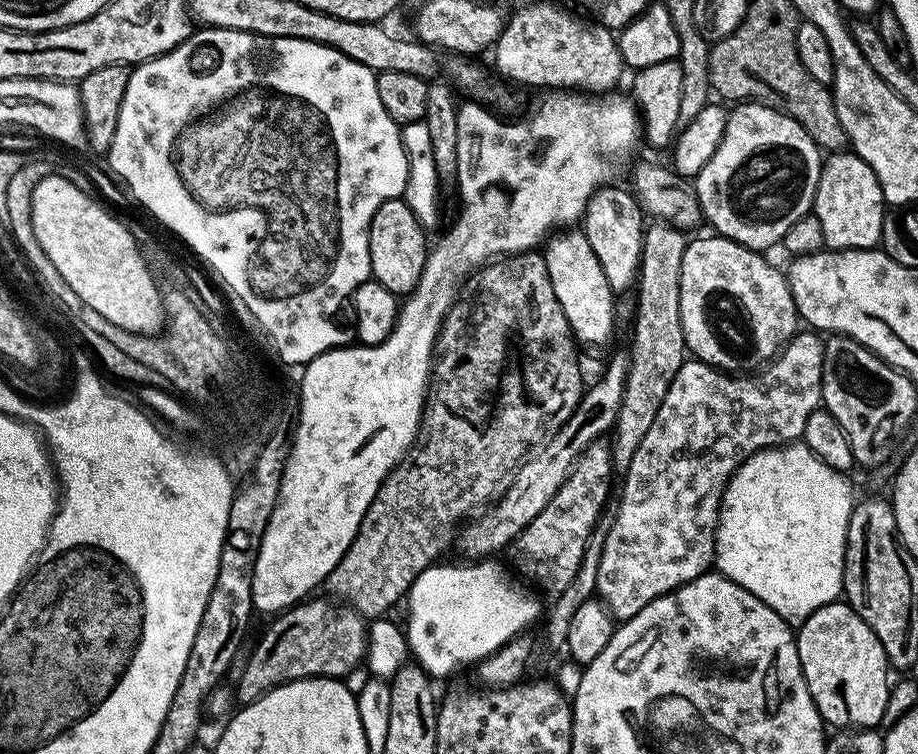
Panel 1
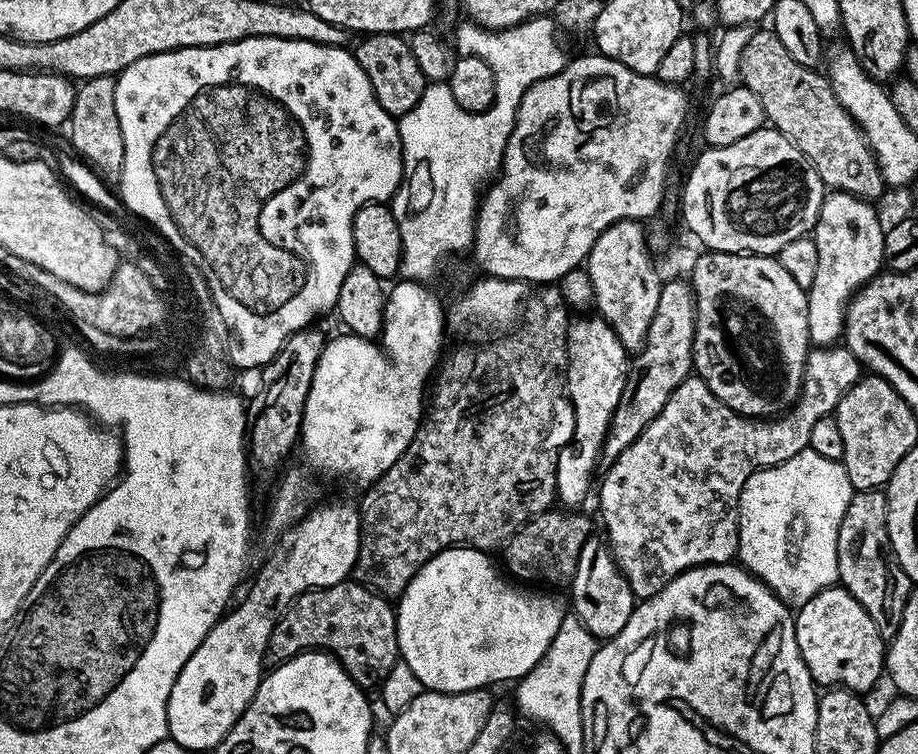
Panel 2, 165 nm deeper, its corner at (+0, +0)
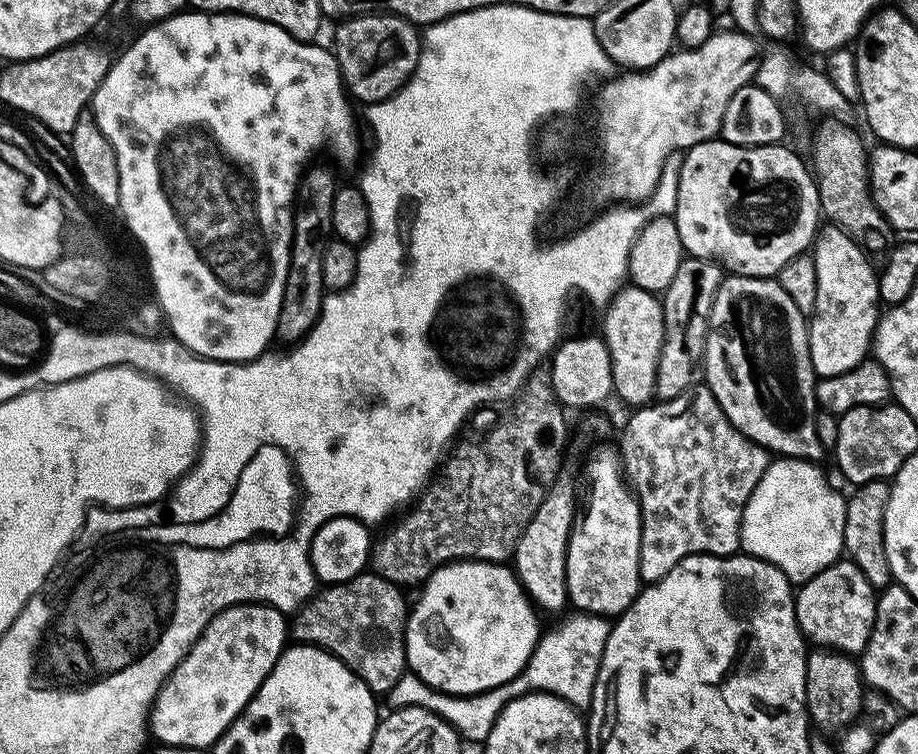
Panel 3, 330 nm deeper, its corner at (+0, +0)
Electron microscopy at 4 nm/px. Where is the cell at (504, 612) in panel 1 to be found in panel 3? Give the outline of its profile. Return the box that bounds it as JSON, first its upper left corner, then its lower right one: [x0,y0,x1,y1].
[404,560,542,697]

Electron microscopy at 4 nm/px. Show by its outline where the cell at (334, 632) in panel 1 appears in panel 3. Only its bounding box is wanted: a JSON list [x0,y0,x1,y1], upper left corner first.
[291,570,410,694]

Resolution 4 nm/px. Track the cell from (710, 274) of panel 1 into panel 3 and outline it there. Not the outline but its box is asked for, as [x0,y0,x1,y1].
[704,275,826,462]

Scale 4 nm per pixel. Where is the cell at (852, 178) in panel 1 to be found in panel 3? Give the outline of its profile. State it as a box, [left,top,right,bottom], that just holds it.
[808,226,882,377]

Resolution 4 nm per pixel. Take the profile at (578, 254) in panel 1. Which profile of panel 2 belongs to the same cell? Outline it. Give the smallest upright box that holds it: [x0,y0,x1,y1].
[556,314,630,506]

